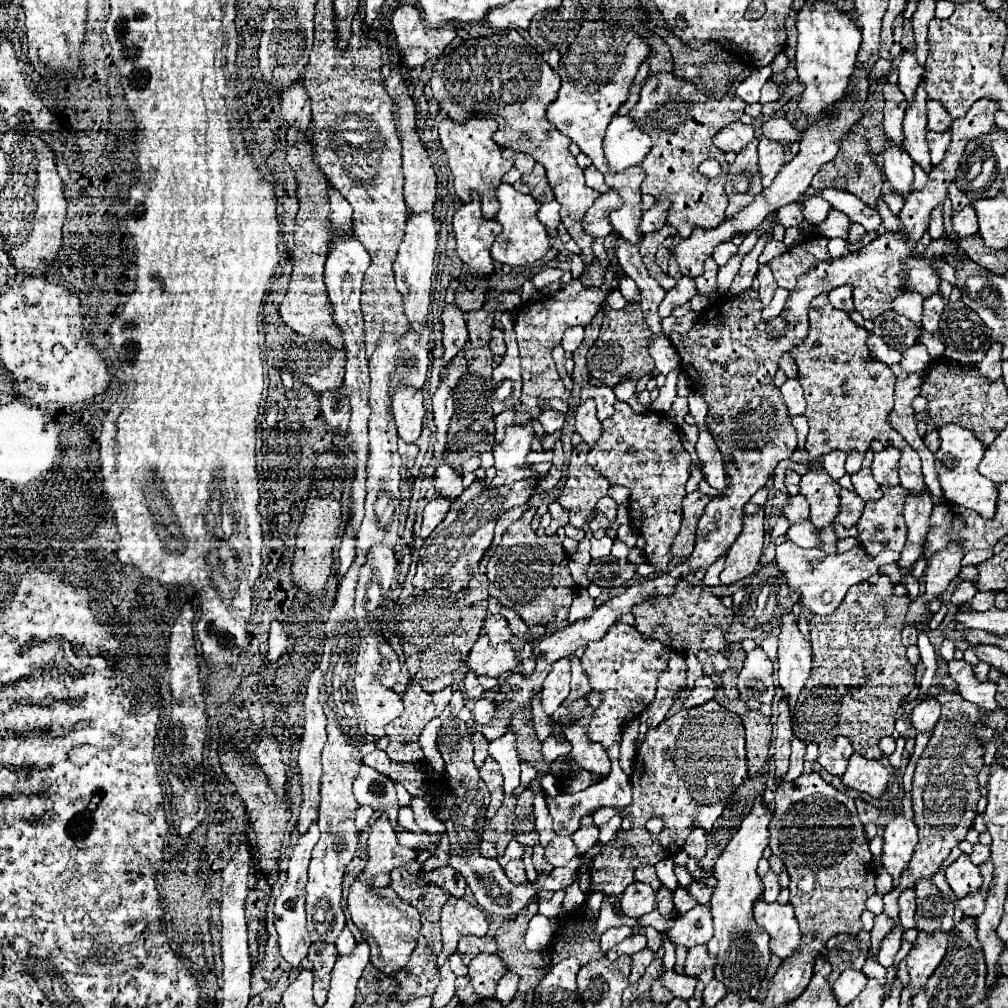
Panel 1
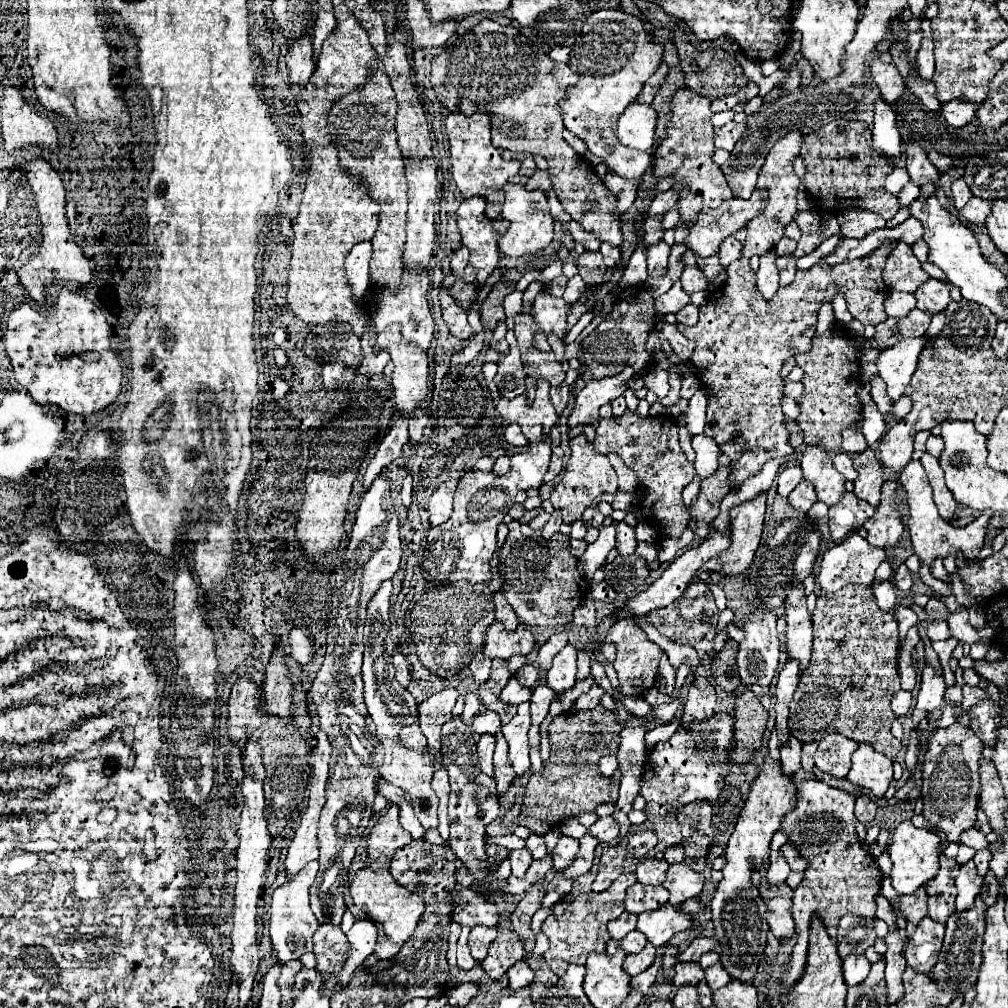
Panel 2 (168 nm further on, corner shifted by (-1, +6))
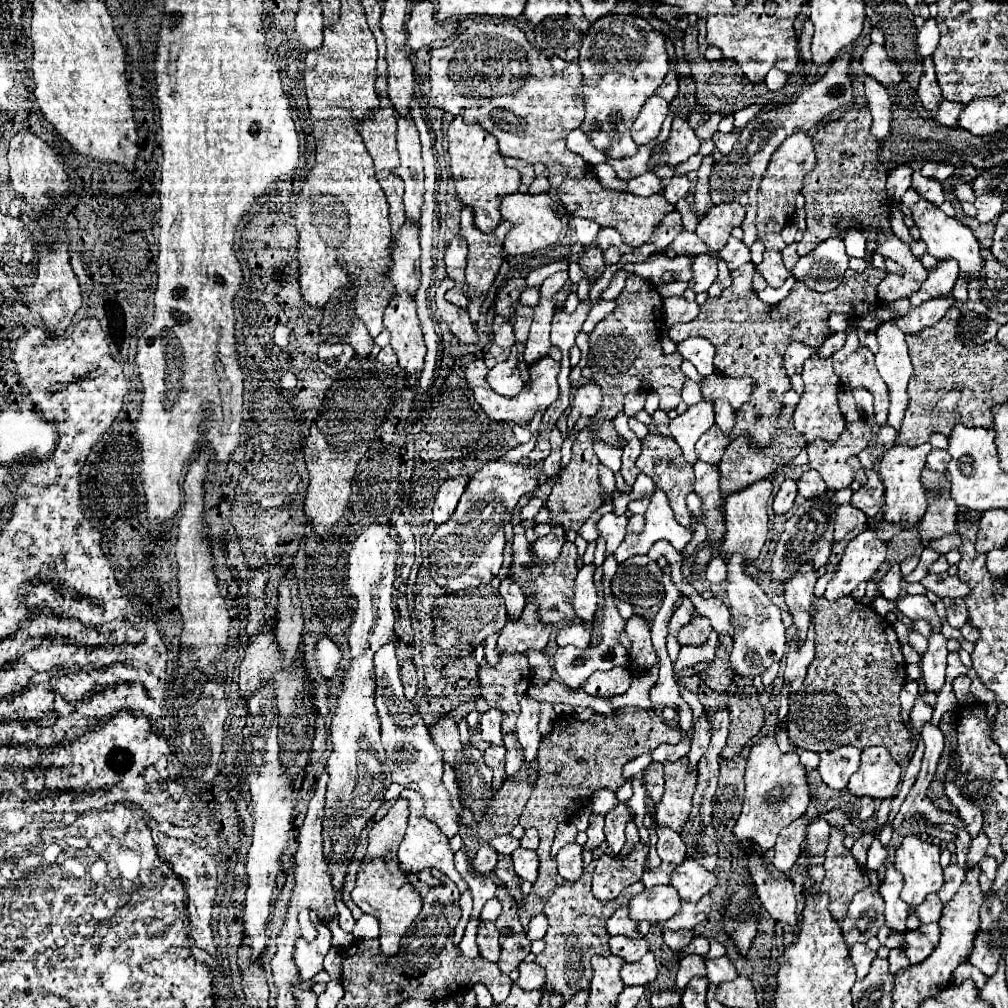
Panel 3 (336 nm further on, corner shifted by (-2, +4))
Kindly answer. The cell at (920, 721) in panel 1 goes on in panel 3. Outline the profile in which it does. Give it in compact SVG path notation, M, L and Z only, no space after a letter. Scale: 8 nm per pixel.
M933 633L929 637L929 649L921 657L921 673L927 691L939 693L945 683L945 667L947 667L947 639L941 633Z

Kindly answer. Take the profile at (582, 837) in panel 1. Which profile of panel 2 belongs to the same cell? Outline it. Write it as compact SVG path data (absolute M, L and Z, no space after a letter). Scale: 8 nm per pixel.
M598 817L598 821L588 831L594 837L598 837L598 841L608 843L618 837L618 829L620 829L620 825L614 821L614 817Z

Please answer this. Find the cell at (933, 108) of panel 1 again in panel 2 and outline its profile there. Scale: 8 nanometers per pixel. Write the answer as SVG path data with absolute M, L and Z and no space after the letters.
M954 99L950 103L944 103L942 107L942 115L944 119L948 121L948 125L954 125L954 127L964 127L968 123L972 123L976 119L976 111L978 111L980 105L974 105L966 99Z

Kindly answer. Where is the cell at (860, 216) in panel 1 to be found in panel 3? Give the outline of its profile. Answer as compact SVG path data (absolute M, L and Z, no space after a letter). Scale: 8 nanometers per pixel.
M919 199L919 203L913 207L913 221L921 231L921 241L927 243L927 253L933 255L937 261L947 261L955 259L959 263L959 275L965 277L967 281L975 281L981 277L983 271L983 257L981 257L981 247L979 241L975 239L973 231L963 225L959 219L945 215L937 205Z

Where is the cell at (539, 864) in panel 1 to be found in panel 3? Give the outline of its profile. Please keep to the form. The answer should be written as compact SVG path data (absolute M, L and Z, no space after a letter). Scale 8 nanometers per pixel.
M535 829L525 831L525 835L521 837L521 847L525 847L525 849L537 849L539 847L539 835Z

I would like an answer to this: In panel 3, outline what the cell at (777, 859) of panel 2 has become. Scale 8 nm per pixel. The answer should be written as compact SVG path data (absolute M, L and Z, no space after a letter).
M801 817L779 833L779 839L775 843L775 857L773 857L775 869L789 873L789 869L795 865L795 861L801 853L801 843L805 837L807 823L809 823L807 817Z

